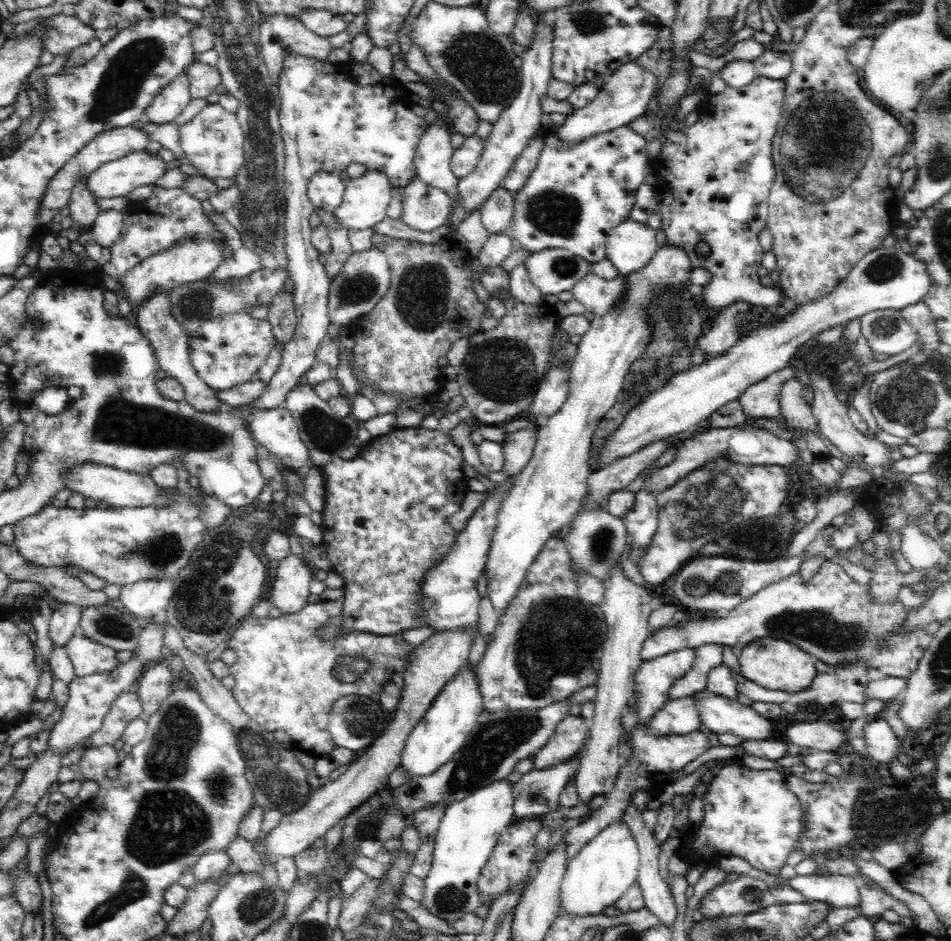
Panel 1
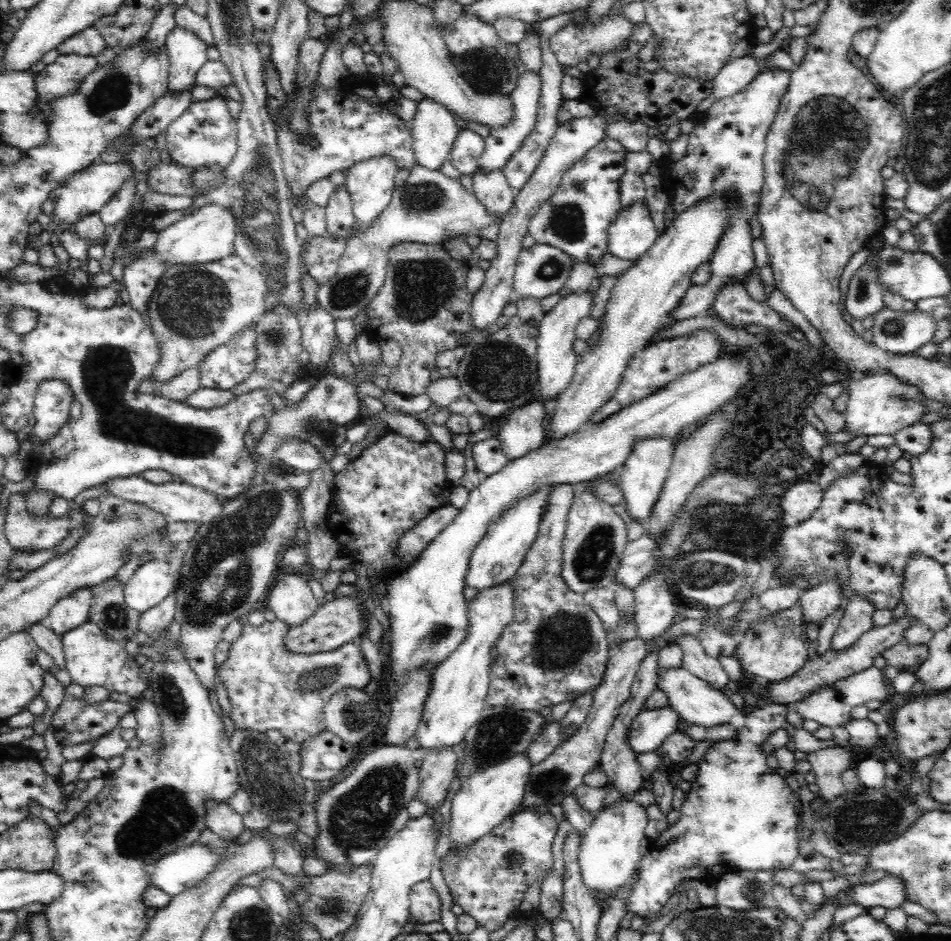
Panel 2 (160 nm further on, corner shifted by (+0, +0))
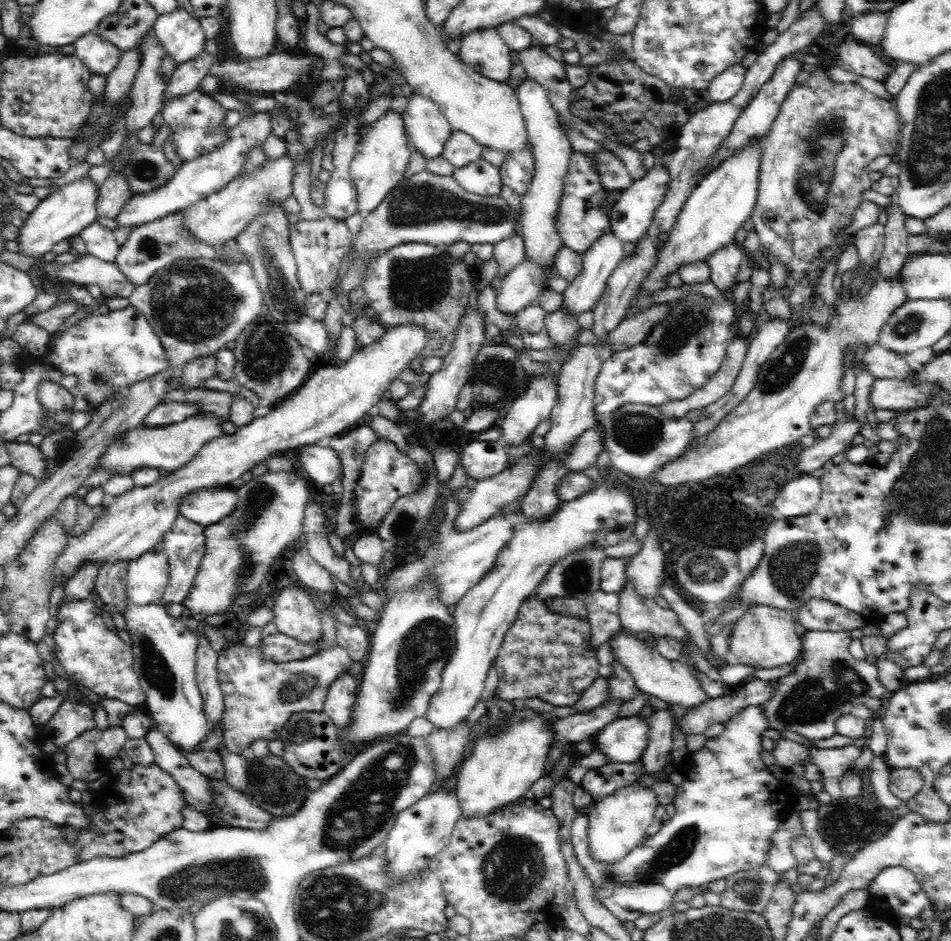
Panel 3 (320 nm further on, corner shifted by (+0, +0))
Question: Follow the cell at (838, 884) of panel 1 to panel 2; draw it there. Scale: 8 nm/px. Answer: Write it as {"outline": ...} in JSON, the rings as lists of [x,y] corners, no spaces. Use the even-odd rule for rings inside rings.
{"outline":[[[886,874],[870,884],[859,884],[851,894],[853,903],[860,906],[884,906],[884,908],[901,908],[907,900],[905,884],[899,876]]]}

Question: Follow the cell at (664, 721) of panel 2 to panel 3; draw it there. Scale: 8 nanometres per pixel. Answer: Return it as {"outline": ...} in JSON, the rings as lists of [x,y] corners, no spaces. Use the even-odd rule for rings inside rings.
{"outline":[[[619,718],[606,724],[596,735],[588,738],[594,751],[604,755],[610,762],[636,762],[646,750],[649,728],[647,720]]]}

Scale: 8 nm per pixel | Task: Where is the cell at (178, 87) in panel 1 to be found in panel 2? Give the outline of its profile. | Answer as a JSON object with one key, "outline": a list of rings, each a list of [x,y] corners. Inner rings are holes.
{"outline":[[[179,24],[169,31],[166,36],[164,51],[168,55],[168,88],[170,92],[180,92],[188,88],[195,80],[198,69],[208,60],[206,50],[209,47],[195,32]]]}

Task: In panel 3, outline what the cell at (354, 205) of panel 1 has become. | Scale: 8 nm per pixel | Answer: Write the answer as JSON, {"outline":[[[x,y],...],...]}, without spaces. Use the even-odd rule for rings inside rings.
{"outline":[[[389,109],[371,124],[357,146],[355,158],[350,166],[351,180],[357,192],[357,210],[365,215],[372,212],[384,196],[392,191],[402,180],[409,166],[412,152],[409,150],[410,138],[405,130],[402,114]]]}

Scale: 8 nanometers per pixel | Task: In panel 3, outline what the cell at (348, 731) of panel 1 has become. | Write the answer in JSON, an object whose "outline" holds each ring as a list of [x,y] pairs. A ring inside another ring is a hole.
{"outline":[[[348,672],[336,676],[329,684],[323,704],[323,712],[334,722],[334,725],[344,725],[352,715],[352,702],[356,700],[358,683]]]}

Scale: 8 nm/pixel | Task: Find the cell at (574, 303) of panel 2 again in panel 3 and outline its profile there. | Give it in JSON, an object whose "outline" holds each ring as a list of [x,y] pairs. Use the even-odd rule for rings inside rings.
{"outline":[[[610,226],[606,229],[605,234],[602,234],[602,238],[595,241],[581,255],[580,272],[578,272],[578,276],[570,282],[569,287],[563,292],[563,307],[574,316],[593,308],[598,302],[600,294],[604,292],[608,277],[625,256],[624,243],[622,243],[620,239],[616,239],[616,235],[612,233]]]}

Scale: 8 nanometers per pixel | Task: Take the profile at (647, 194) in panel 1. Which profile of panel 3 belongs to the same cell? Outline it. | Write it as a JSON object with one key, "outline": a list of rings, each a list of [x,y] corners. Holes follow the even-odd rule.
{"outline":[[[601,149],[587,154],[587,156],[593,160],[593,168],[598,174],[602,187],[610,194],[617,192],[620,195],[624,188],[628,187],[632,182],[633,179],[622,160],[613,156],[610,152]]]}

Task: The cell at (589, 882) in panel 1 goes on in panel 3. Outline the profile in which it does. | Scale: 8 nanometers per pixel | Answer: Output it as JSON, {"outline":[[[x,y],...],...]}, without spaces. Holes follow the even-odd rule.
{"outline":[[[639,781],[616,788],[612,794],[595,802],[594,809],[588,815],[589,851],[594,861],[611,864],[621,860],[632,848],[640,846],[647,837],[647,828],[655,819],[655,810],[659,805],[656,792],[650,786]]]}

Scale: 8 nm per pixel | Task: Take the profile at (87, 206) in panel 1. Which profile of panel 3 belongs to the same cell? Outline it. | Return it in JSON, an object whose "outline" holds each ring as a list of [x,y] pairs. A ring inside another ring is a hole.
{"outline":[[[94,221],[80,232],[80,238],[86,244],[88,255],[106,262],[115,262],[120,246],[110,229]]]}

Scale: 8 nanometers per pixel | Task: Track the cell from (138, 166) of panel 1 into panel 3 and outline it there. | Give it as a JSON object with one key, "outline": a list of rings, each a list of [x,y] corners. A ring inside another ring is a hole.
{"outline":[[[89,178],[76,180],[73,184],[60,187],[58,192],[50,193],[40,200],[36,208],[28,213],[19,227],[19,236],[14,240],[18,244],[18,255],[43,259],[45,254],[54,251],[54,247],[69,237],[80,235],[97,217],[96,192],[98,188]]]}

